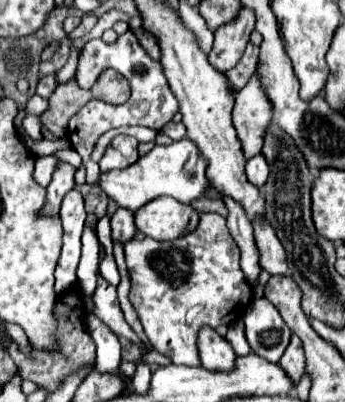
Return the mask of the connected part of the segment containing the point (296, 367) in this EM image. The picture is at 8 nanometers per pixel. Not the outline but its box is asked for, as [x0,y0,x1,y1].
[279,335,305,383]

